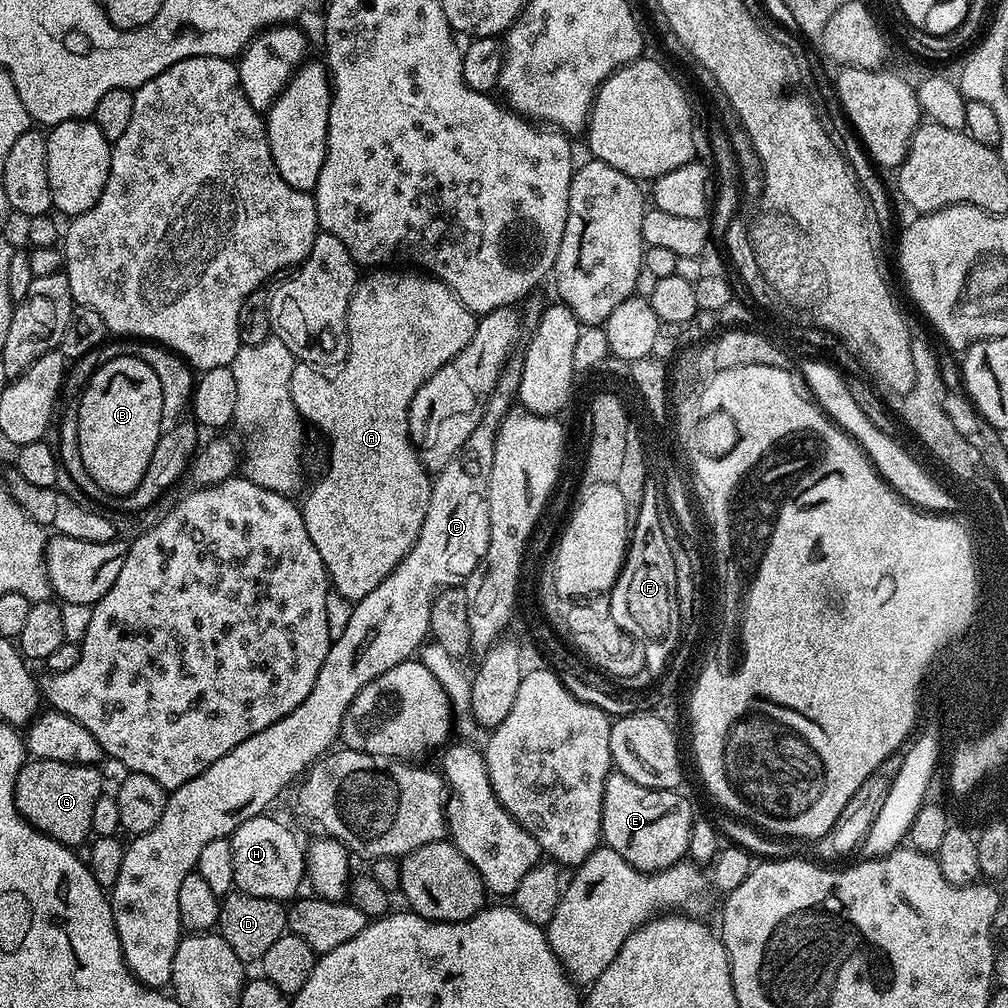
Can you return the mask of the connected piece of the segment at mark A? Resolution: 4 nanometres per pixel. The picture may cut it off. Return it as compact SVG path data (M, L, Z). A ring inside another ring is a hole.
M372 270L368 277L357 279L356 287L352 290L352 297L350 298L350 306L348 307L348 355L346 359L339 365L338 371L340 373L337 376L323 376L321 369L319 367L305 364L303 362L298 362L294 366L294 370L290 374L290 398L294 402L294 406L298 410L301 420L307 422L309 425L312 424L321 432L322 435L328 439L328 465L324 468L324 476L320 476L312 484L312 489L308 492L308 497L302 500L302 511L304 513L304 521L306 522L306 534L310 534L310 542L314 542L314 546L318 546L318 554L322 554L322 562L326 566L328 571L328 579L330 581L331 587L339 594L342 598L346 598L350 601L361 600L366 598L366 594L370 594L370 590L374 590L374 586L378 586L388 575L398 566L398 562L402 562L402 558L407 552L412 549L414 542L418 538L418 534L422 530L422 522L426 518L426 506L430 506L430 494L432 493L432 482L433 477L430 475L427 468L425 468L424 463L420 461L420 457L416 454L416 447L412 445L412 439L408 433L408 411L410 410L410 402L414 398L414 394L426 383L429 378L434 375L438 370L442 370L442 366L446 366L446 362L450 362L454 357L459 354L465 346L470 342L470 338L476 332L476 322L477 317L469 310L466 306L462 306L462 302L458 299L441 280L437 280L428 274L417 274L412 270Z

